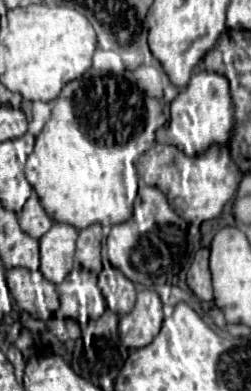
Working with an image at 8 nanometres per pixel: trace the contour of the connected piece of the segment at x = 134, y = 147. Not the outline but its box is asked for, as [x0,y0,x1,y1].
[33,68,167,230]

